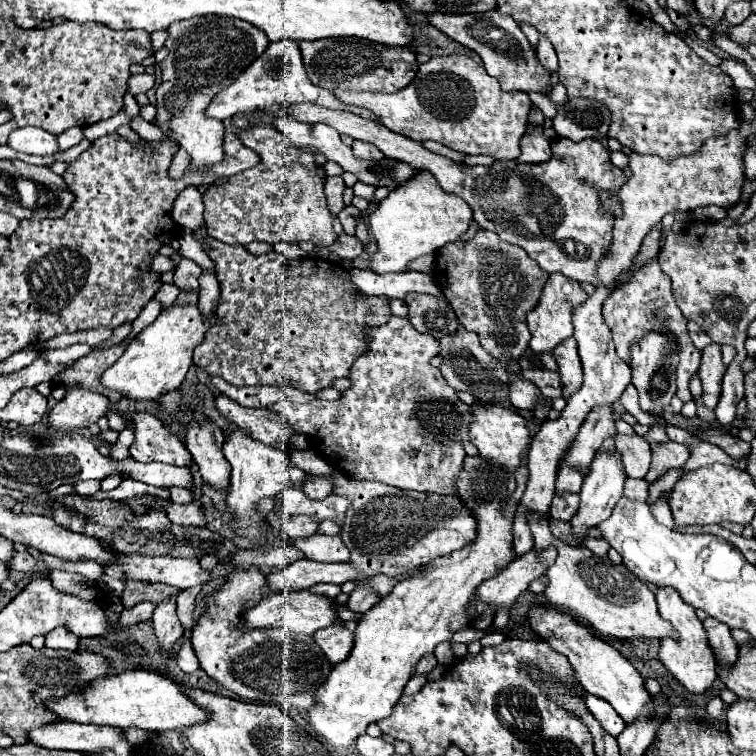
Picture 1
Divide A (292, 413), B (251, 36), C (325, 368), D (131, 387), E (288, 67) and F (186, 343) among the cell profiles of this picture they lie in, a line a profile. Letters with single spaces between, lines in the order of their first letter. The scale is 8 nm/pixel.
A
B
C
D F
E

